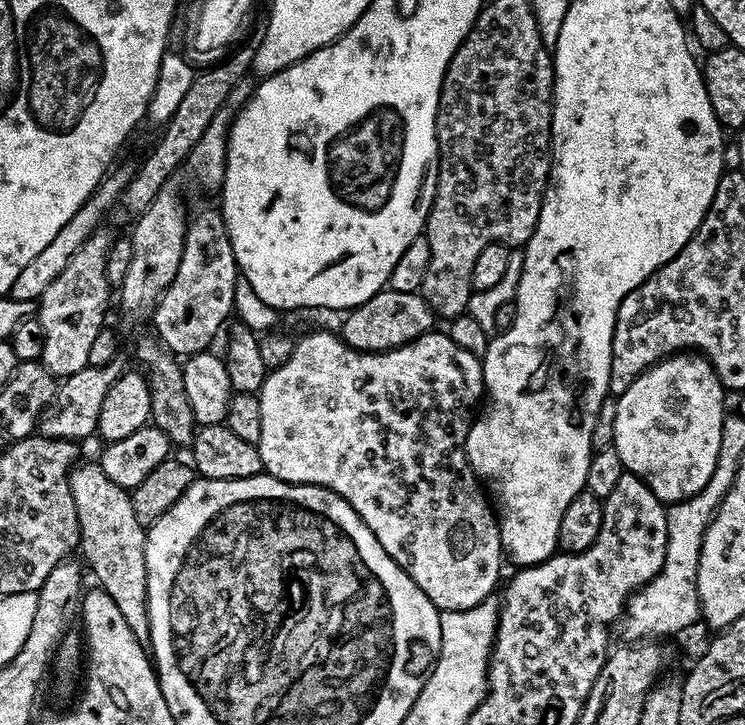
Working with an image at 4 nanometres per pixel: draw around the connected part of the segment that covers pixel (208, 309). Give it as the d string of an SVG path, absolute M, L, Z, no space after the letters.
M204 208L191 217L178 274L174 274L174 282L170 282L150 317L159 343L177 358L209 351L220 327L222 332L229 323L228 315L236 304L236 280L238 284L236 259L224 217L217 209L215 212Z

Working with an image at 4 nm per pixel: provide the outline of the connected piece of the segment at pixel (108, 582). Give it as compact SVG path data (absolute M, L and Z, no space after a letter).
M95 459L77 462L68 473L70 494L74 494L74 510L78 510L80 543L78 552L88 563L87 571L96 575L95 583L118 606L126 626L134 638L145 646L151 645L148 617L148 587L146 586L146 525L138 522L129 489L106 478L106 470Z

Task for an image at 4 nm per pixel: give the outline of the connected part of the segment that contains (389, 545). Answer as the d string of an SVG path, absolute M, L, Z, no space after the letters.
M439 330L427 332L425 336L419 336L417 340L411 340L400 348L392 348L389 352L359 352L345 340L341 340L335 331L312 332L309 336L296 340L290 358L286 358L282 366L269 371L258 395L262 402L262 438L258 447L267 475L285 480L288 484L317 484L319 488L328 488L344 499L359 514L362 522L374 534L374 538L378 538L382 550L386 550L386 554L394 558L396 565L422 589L437 610L470 610L470 606L478 606L478 602L497 591L501 583L500 525L485 489L472 467L468 465L468 455L464 449L468 431L472 429L474 413L477 411L476 403L479 400L481 403L485 395L481 357L466 354L462 346L458 346Z

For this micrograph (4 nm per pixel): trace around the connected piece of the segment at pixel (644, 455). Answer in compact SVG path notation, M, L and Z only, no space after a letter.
M673 354L647 368L616 400L612 444L618 450L618 458L622 458L624 471L633 472L648 484L665 505L676 504L702 490L702 486L710 482L710 474L714 474L714 466L718 462L726 415L724 395L726 389L705 356Z

